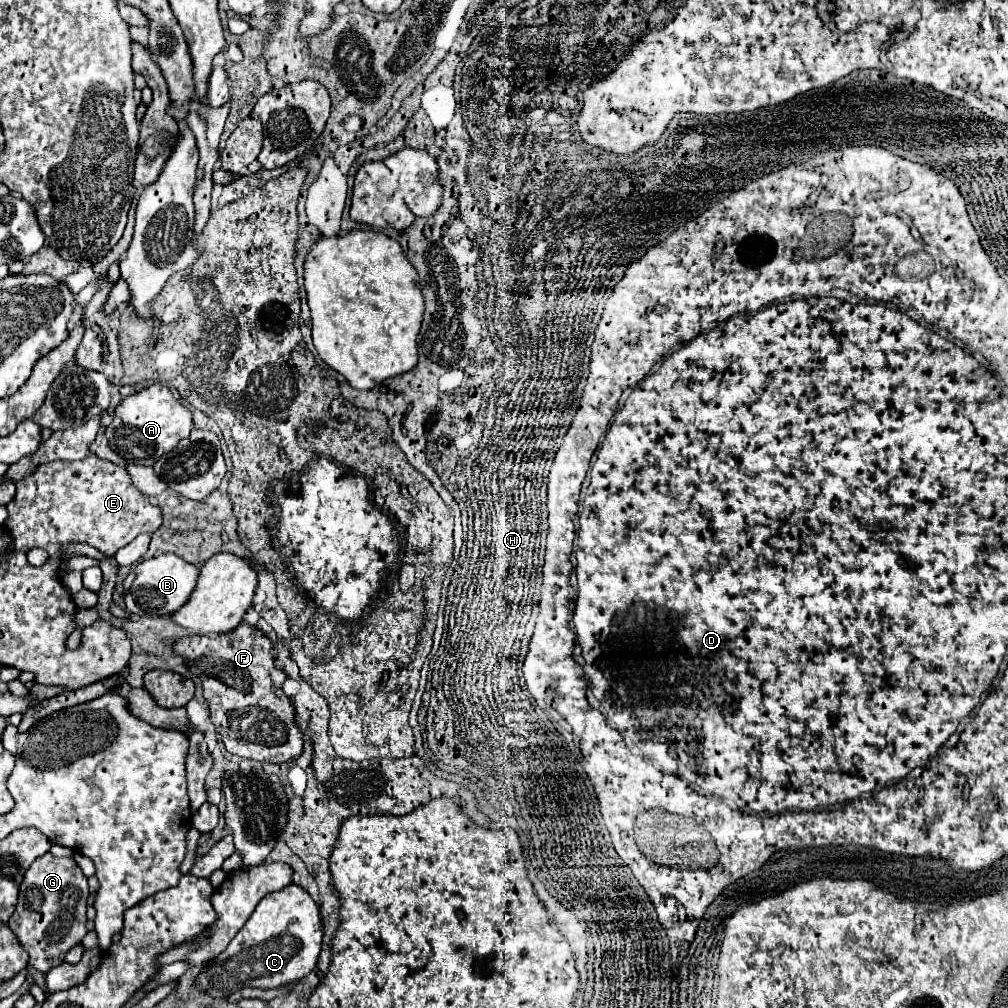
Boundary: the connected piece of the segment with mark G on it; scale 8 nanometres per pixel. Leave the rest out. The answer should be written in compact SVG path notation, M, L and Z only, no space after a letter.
M46 853L38 857L26 871L20 897L8 927L14 931L18 943L28 951L30 965L42 973L64 961L64 955L84 939L86 929L86 899L88 899L88 879L80 871L74 859L54 857Z

